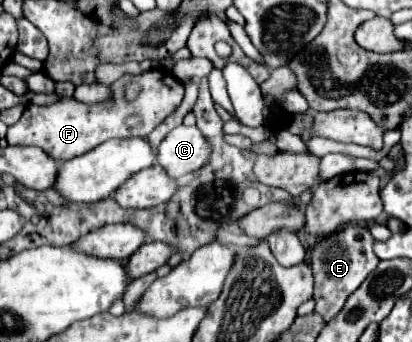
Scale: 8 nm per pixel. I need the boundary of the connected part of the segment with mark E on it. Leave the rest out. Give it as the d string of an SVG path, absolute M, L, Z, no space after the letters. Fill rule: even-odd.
M350 223L340 231L320 239L312 247L312 273L314 273L314 301L316 311L330 321L336 311L344 305L346 297L360 287L360 283L368 277L368 273L378 265L378 257L374 253L374 237L366 225Z

